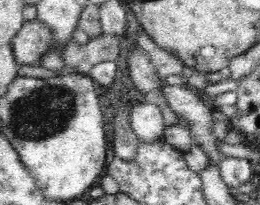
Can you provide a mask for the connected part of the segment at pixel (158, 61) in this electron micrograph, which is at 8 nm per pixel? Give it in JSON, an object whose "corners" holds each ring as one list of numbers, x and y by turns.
{"corners":[[143,28,138,31,137,44,142,51,148,54,160,78,166,78,172,74,177,75,183,71,185,66,182,60,176,54,160,48]]}

